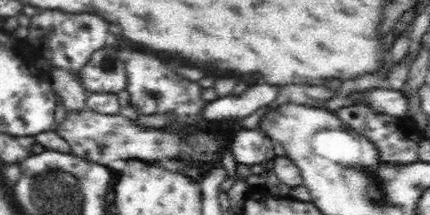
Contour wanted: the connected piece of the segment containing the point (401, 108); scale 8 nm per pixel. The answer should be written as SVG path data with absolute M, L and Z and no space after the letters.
M387 87L370 89L367 91L364 101L361 102L374 112L395 117L407 117L408 103L408 98L400 90L394 92L394 89Z

